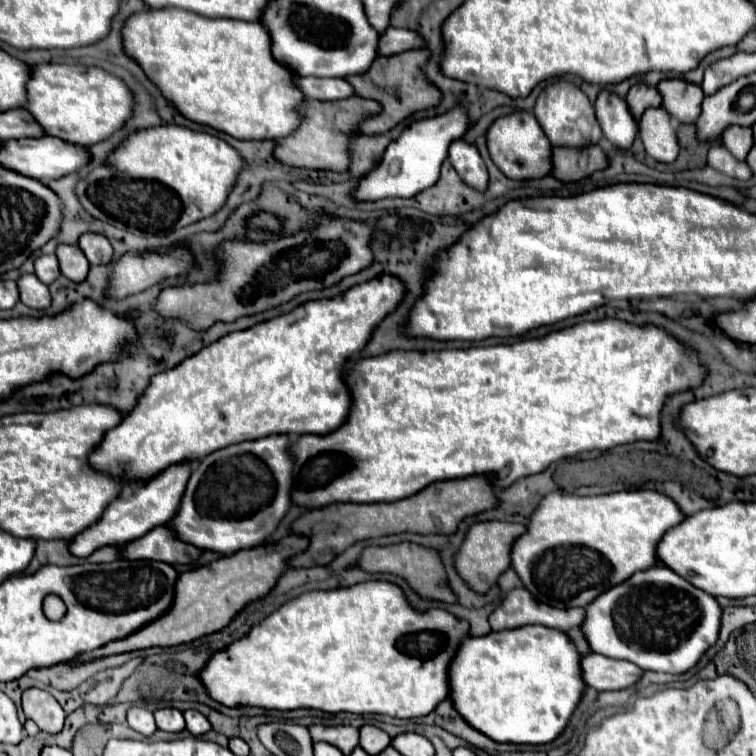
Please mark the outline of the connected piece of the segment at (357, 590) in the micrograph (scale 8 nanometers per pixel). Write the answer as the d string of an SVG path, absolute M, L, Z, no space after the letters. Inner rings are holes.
M366 581L366 583L358 583L354 587L342 587L342 589L332 589L332 591L310 591L300 597L294 597L292 601L284 603L274 613L270 613L266 619L262 619L258 625L254 625L254 629L250 629L248 635L230 643L224 651L212 653L208 663L204 665L204 669L198 673L198 679L214 701L218 701L230 709L240 707L240 705L242 707L260 707L260 709L268 709L268 711L272 711L272 709L276 709L276 711L320 709L326 713L348 711L348 713L360 713L360 715L376 713L376 715L388 715L388 717L398 717L398 719L412 719L412 717L428 715L430 711L436 709L436 705L442 699L448 697L448 675L446 675L448 663L464 637L468 637L466 621L460 621L442 609L430 609L426 613L418 613L406 603L406 597L398 585L388 583L388 581Z

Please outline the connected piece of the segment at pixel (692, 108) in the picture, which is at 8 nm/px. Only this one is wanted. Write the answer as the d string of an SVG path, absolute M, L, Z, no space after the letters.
M664 79L658 83L658 91L662 93L662 107L680 123L694 123L698 119L704 99L700 85L684 79Z

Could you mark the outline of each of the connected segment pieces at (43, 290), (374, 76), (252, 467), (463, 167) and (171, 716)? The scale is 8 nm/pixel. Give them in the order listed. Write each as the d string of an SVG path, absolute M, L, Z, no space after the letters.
M20 275L18 291L20 291L20 301L32 309L46 309L50 305L50 291L38 277L34 275Z
M410 49L410 51L398 53L398 55L390 55L384 63L376 63L374 71L372 71L372 65L370 65L370 69L366 73L346 77L346 81L354 87L354 95L358 95L362 99L374 99L382 105L382 111L378 115L366 117L358 123L360 135L388 133L392 127L396 127L402 119L410 117L412 113L424 111L428 107L436 107L440 103L440 97L442 97L440 91L426 81L424 71L422 71L422 67L428 61L428 55L430 53L426 53L426 49Z
M270 435L256 441L230 445L226 449L220 449L196 461L192 465L194 469L190 471L186 491L180 499L180 507L176 515L170 519L168 527L184 543L190 543L198 549L226 553L226 555L236 553L238 549L250 549L254 545L260 545L276 529L276 525L282 521L286 511L292 507L290 469L294 461L290 461L290 455L286 453L288 445L290 445L288 435Z
M452 141L448 149L448 159L458 175L474 189L486 191L488 185L488 171L478 153L478 149L466 141Z
M158 709L154 711L156 725L160 731L170 731L170 733L180 733L184 729L184 717L178 709Z

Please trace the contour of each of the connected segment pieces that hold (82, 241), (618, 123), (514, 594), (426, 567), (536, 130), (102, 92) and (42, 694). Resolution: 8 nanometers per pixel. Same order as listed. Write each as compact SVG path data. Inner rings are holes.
M84 233L78 239L78 247L82 249L90 265L106 265L112 261L112 245L100 233Z
M602 89L594 107L604 137L610 139L612 145L628 149L638 135L638 121L634 121L634 115L630 113L626 101L616 93L608 93L606 89Z
M524 587L512 589L504 601L492 611L488 617L492 631L516 629L524 625L544 625L550 629L566 631L570 627L580 627L584 617L584 609L554 609L550 605L542 605L534 601L532 593Z
M398 543L398 545L384 545L384 547L366 547L358 559L358 567L366 573L392 573L408 581L408 585L418 593L422 599L430 601L444 601L456 603L456 595L450 591L446 583L446 573L442 569L440 557L432 549L424 549L416 543Z
M514 111L510 115L498 117L488 133L488 151L494 161L494 165L514 181L526 181L526 179L542 179L550 175L552 171L552 145L542 131L542 127L536 121L536 115L530 111Z
M40 63L30 67L24 109L44 129L44 135L86 147L122 129L132 117L130 107L132 99L126 85L104 69L56 63Z
M26 689L22 693L22 711L26 719L32 719L40 731L46 731L50 735L62 731L66 713L60 707L60 703L42 689Z

